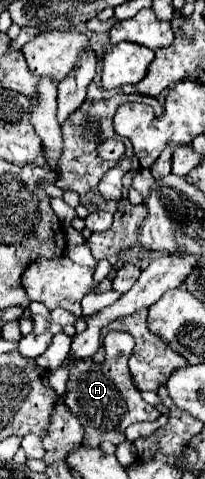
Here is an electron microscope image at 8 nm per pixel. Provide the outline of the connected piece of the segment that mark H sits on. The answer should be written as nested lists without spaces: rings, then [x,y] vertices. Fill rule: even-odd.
[[[110,331],[104,337],[106,359],[102,363],[94,363],[92,359],[70,359],[68,363],[68,389],[66,389],[66,405],[70,411],[82,419],[86,429],[86,447],[100,447],[102,441],[110,441],[120,445],[126,441],[126,427],[138,421],[156,421],[160,413],[156,407],[148,405],[140,391],[134,387],[128,359],[134,349],[134,337],[124,331]]]

